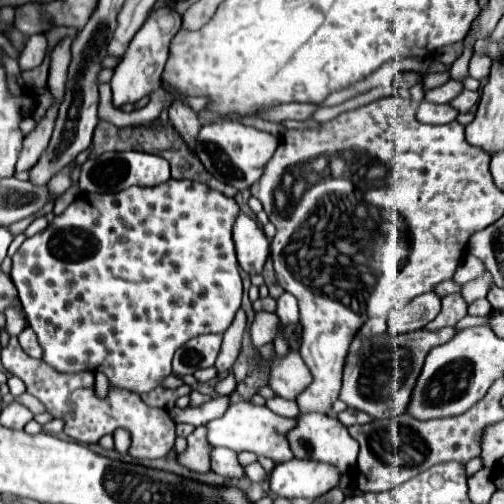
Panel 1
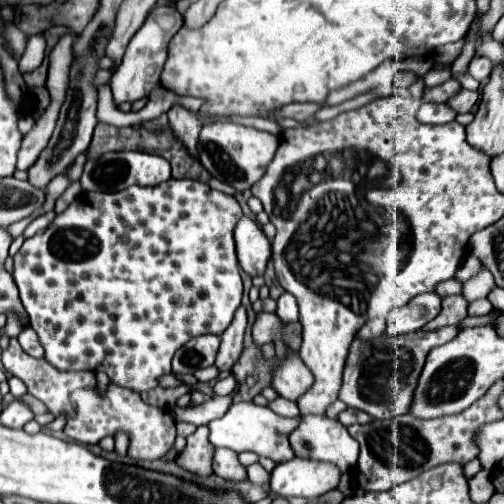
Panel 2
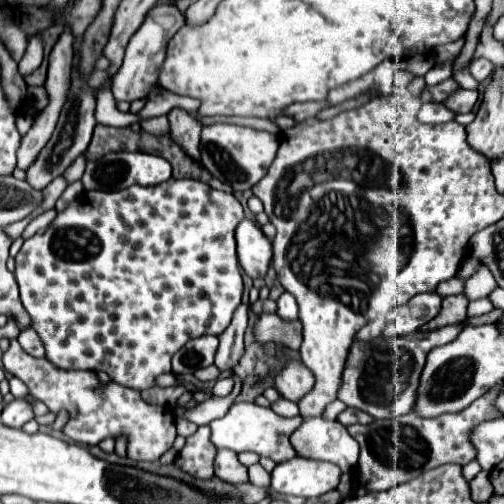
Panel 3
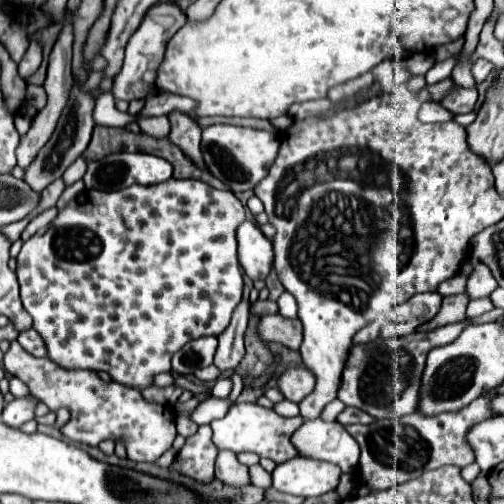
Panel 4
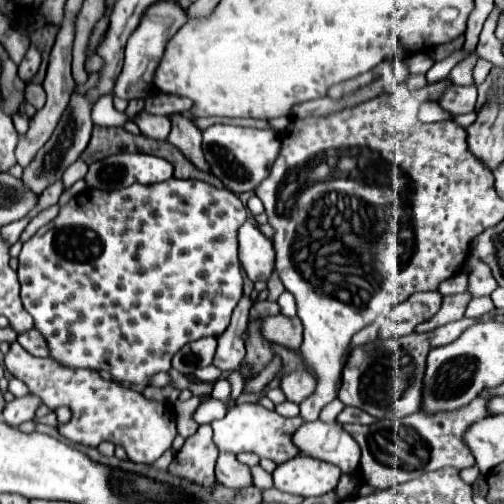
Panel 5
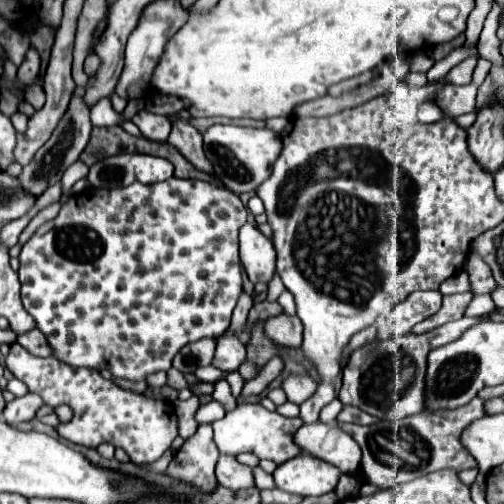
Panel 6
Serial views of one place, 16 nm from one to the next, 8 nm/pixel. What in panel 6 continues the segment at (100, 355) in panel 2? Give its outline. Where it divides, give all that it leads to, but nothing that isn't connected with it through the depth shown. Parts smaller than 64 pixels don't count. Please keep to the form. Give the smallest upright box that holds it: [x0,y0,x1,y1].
[20,176,246,380]

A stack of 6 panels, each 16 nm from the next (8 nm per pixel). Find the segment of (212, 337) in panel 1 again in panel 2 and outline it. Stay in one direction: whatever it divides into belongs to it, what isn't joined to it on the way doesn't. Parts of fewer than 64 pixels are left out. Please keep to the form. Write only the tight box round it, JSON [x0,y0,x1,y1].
[172,334,220,376]

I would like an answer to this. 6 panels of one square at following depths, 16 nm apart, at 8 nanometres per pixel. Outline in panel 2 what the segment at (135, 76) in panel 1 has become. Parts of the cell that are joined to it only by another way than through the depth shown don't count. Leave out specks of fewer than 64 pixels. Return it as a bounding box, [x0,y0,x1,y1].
[110,6,184,104]

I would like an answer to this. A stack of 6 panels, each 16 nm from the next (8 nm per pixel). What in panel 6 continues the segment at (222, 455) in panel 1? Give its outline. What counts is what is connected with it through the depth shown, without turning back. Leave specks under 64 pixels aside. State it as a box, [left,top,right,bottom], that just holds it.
[216,456,256,490]

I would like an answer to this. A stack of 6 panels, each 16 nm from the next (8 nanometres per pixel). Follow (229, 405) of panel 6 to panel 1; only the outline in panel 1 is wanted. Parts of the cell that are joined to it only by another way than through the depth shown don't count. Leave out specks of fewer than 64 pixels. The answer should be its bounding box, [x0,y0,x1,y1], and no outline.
[215,374,236,396]

